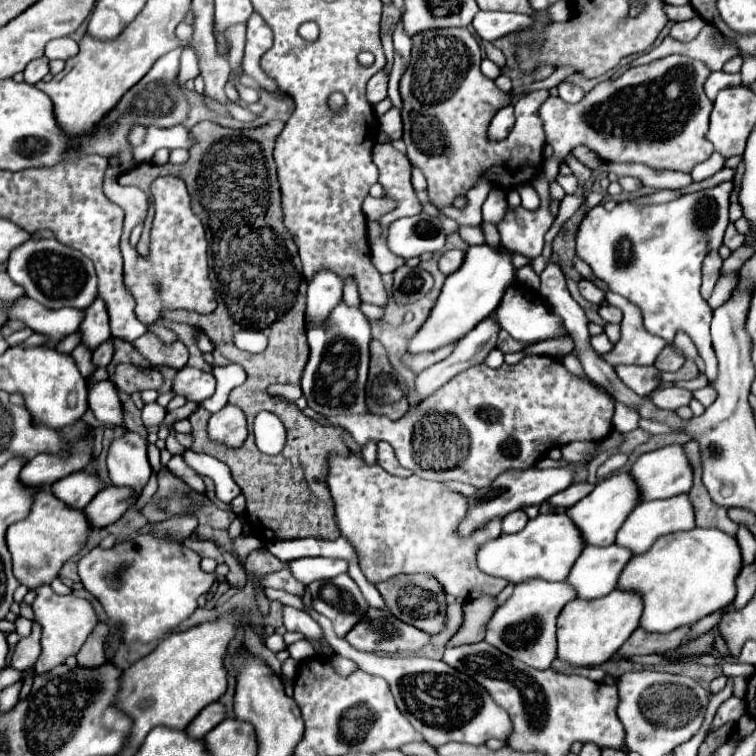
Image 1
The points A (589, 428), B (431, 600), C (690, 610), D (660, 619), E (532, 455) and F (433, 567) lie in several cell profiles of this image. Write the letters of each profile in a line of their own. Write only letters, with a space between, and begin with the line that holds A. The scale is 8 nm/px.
A E
B
C D
F

